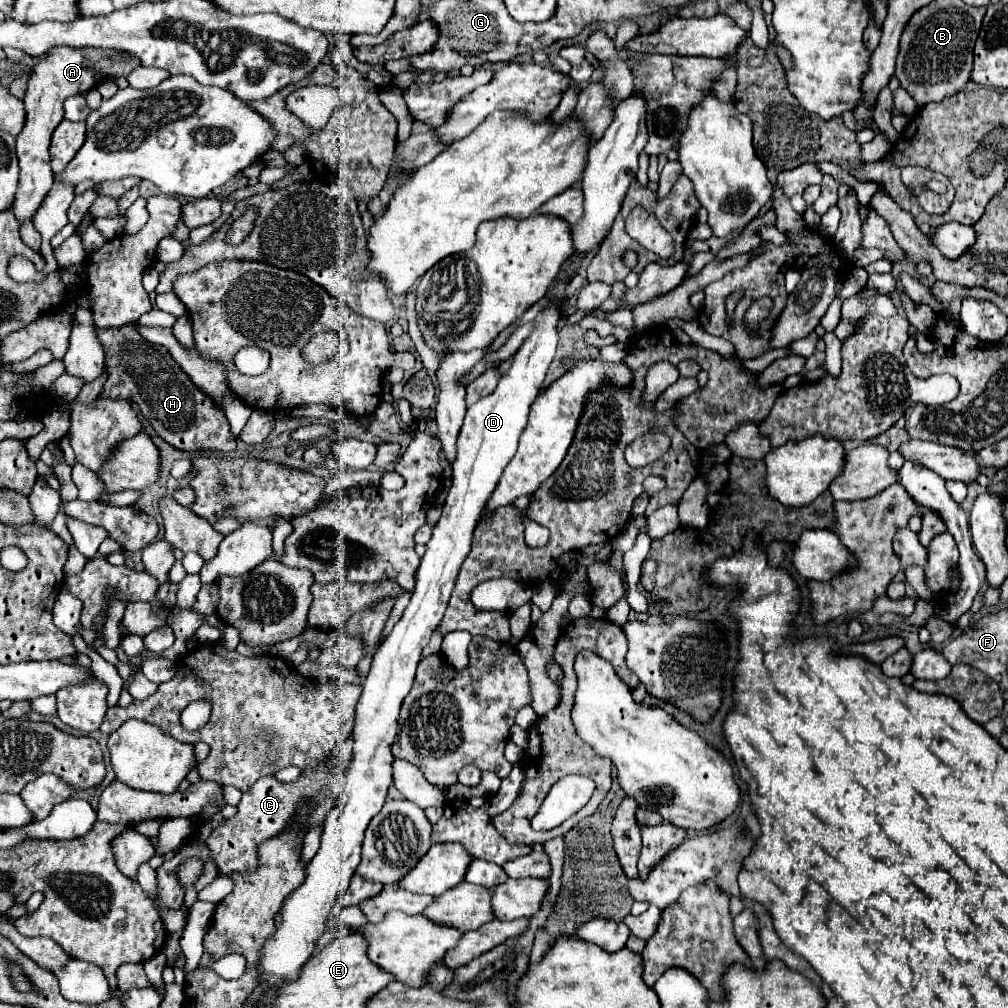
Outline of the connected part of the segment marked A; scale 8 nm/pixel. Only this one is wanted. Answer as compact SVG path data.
M54 47L46 53L42 61L34 67L34 75L28 81L24 105L26 105L26 125L22 133L16 137L16 155L20 161L20 185L16 193L16 203L14 203L14 215L18 223L32 221L34 213L42 205L42 199L50 191L54 183L54 173L50 167L50 137L56 129L56 125L64 119L64 107L62 103L70 95L82 95L90 89L94 89L98 83L110 77L128 77L136 67L142 63L138 57L130 57L126 51L118 49L96 49L96 47L84 47L84 49L74 49L74 47Z

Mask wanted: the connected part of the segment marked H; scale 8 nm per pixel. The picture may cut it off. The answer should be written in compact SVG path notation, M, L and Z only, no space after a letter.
M136 325L122 327L96 327L98 341L106 353L106 367L110 369L110 399L126 399L138 405L138 411L150 421L154 431L182 451L234 451L236 439L232 437L224 411L198 389L182 367L172 361L166 347L148 343L136 331Z

